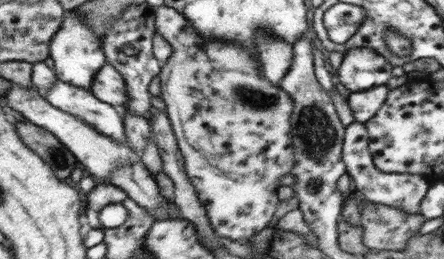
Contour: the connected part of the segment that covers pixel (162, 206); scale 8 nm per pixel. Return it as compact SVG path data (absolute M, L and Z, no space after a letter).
M143 163L119 166L111 174L111 184L122 188L139 206L144 206L158 220L183 219L177 206L170 206Z

